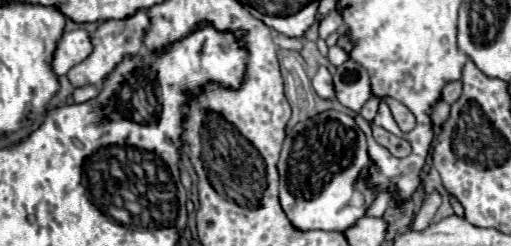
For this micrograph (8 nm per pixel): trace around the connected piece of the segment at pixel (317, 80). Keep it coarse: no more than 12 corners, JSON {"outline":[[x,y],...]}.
{"outline":[[318,68],[314,90],[324,100],[336,100],[328,68]]}

